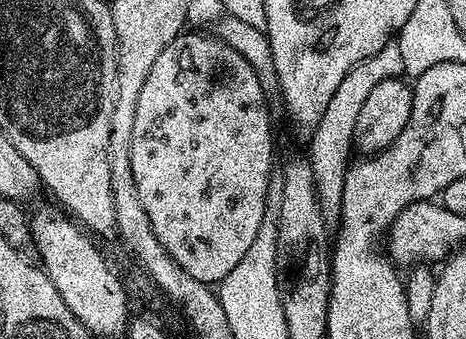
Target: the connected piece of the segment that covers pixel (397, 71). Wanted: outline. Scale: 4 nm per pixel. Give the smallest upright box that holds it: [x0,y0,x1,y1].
[308,41,403,217]

